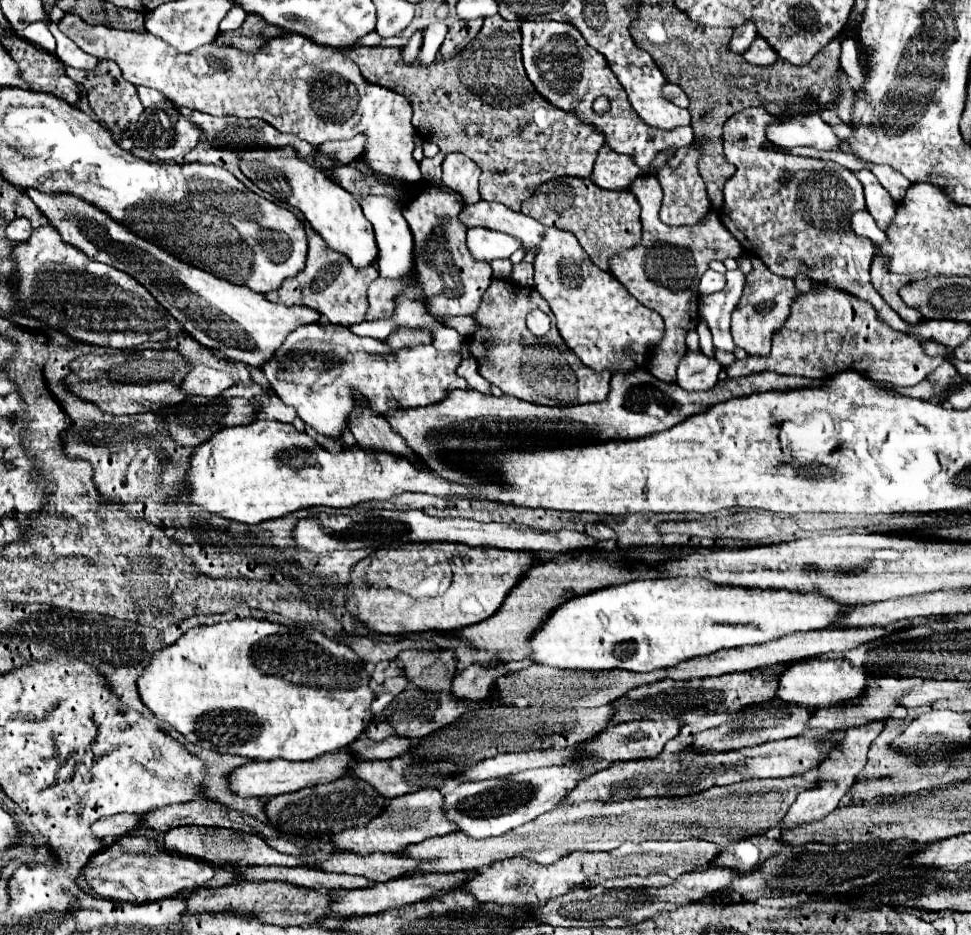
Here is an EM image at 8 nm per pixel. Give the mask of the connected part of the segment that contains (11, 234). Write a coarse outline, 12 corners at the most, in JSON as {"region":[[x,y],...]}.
{"region":[[17,217],[7,227],[7,237],[15,243],[29,239],[33,227],[29,219]]}

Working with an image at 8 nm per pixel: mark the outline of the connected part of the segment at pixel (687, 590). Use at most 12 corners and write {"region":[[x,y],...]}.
{"region":[[641,579],[569,599],[535,663],[655,671],[853,611],[821,593]]}

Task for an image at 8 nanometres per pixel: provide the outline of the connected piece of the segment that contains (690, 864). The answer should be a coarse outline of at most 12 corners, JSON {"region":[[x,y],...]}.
{"region":[[701,839],[625,843],[553,865],[507,859],[463,885],[479,903],[543,905],[613,877],[683,875],[721,853]]}

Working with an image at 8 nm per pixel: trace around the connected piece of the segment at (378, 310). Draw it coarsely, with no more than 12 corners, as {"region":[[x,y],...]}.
{"region":[[377,277],[367,291],[367,321],[395,311],[405,283]]}

